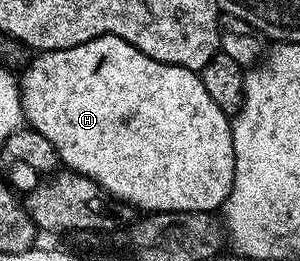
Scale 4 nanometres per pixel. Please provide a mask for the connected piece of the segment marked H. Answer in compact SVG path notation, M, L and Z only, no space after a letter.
M115 35L96 37L87 43L79 43L66 49L47 49L38 52L25 66L19 77L21 87L21 112L28 128L35 130L51 147L55 147L58 162L66 170L81 173L95 183L99 183L112 197L118 197L132 205L134 210L149 213L213 213L224 206L229 192L233 190L233 180L237 174L237 156L233 146L233 127L230 114L224 113L207 95L207 87L203 87L200 76L187 67L179 67L171 63L163 63L159 59L151 59L151 55L143 55L131 43L119 39Z

